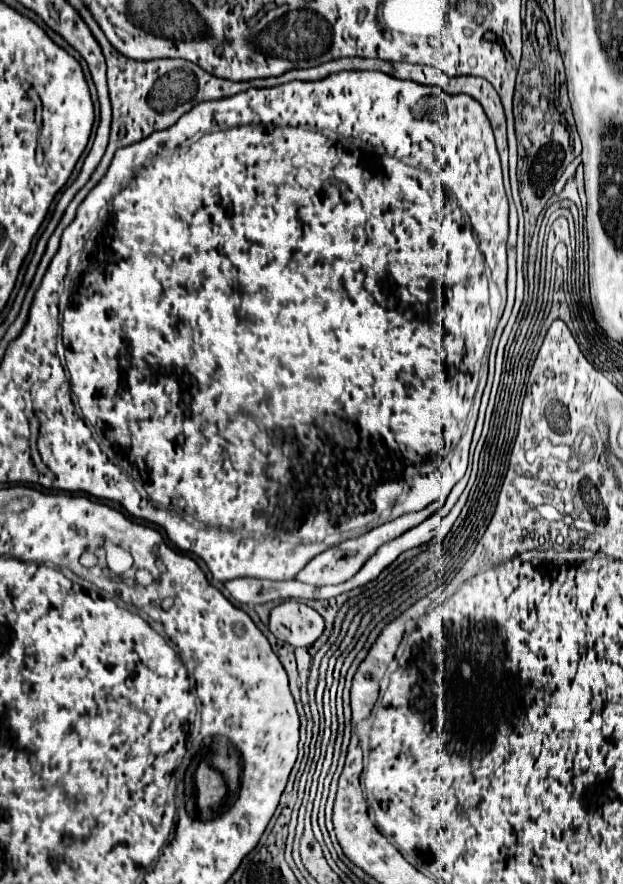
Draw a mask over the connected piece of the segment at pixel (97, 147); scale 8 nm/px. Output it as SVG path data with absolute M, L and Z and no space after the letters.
M100 103L100 125L98 125L98 131L96 131L96 139L94 139L94 145L82 165L82 169L78 175L78 179L72 183L76 187L70 189L72 191L78 191L80 187L86 185L86 181L90 179L90 175L94 173L96 165L100 163L104 151L106 151L106 145L108 145L108 133L110 133L110 119L112 119L112 111L110 111L110 103Z

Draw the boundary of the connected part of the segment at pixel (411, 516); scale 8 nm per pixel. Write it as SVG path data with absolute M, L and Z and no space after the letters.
M434 501L432 505L424 507L422 511L406 513L406 515L402 515L402 517L398 517L398 519L392 519L392 521L388 521L388 523L384 523L384 525L372 529L372 531L368 531L368 533L362 535L362 537L342 541L340 545L336 545L336 547L332 547L332 549L328 549L328 551L324 551L324 553L320 553L316 559L312 559L312 561L310 561L310 563L308 563L298 575L296 575L296 579L298 579L298 581L304 581L304 583L310 583L310 585L316 585L316 587L336 585L336 583L348 581L352 575L358 573L358 569L366 563L366 559L372 557L372 555L376 553L376 549L378 549L384 541L390 541L390 539L402 535L404 531L408 531L408 529L420 525L424 519L428 519L430 515L434 515L442 505L444 505L444 501Z

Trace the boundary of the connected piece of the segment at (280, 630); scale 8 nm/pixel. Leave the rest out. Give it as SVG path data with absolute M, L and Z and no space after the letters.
M284 601L270 611L268 629L292 647L306 647L322 635L324 619L306 603Z

